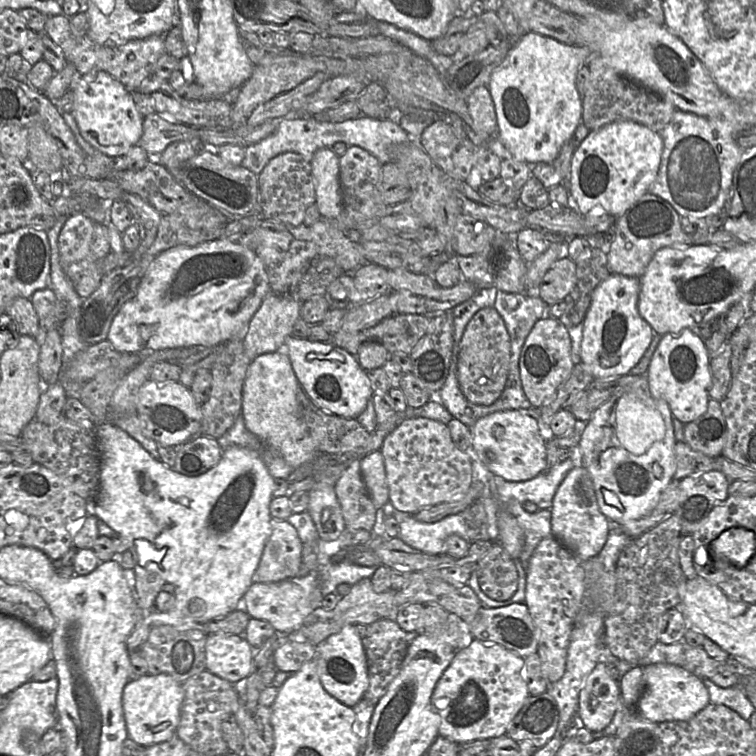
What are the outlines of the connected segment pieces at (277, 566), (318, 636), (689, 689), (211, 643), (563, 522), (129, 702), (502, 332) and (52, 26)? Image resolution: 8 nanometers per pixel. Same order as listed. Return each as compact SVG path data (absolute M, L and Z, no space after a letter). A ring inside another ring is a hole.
M271 520L271 535L267 540L253 583L279 583L299 580L303 543L297 530L288 521Z
M363 578L351 586L349 593L344 595L334 608L324 609L318 607L312 611L297 632L301 633L307 641L317 647L346 625L360 623L369 625L379 619L388 618L393 610L395 592L376 592L371 579Z
M656 663L643 666L644 690L638 701L639 713L651 722L685 721L709 703L709 692L701 678L683 667Z
M209 634L206 642L206 671L236 687L254 671L255 650L242 635Z
M574 466L560 483L551 506L552 535L580 560L595 557L602 550L612 523L600 511L591 477L584 466Z
M146 674L136 680L130 680L122 694L128 737L144 747L171 739L176 734L183 699L182 683L167 674Z
M494 307L480 309L464 330L457 360L457 379L466 399L476 405L493 404L505 388L510 359L510 337L504 320Z
M65 15L48 16L45 33L60 46L67 63L75 67L78 76L104 71L119 80L130 91L136 91L145 78L151 77L155 63L162 55L168 54L164 42L165 34L131 40L118 47L107 47L97 44L88 35L75 37L71 32L70 18Z

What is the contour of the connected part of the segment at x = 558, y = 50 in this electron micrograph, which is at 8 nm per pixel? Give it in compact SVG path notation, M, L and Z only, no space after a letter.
M527 32L519 37L503 62L492 72L486 87L495 106L496 135L517 160L529 164L552 162L562 146L573 138L582 121L582 97L576 85L576 76L592 52L585 45L568 45L536 32Z

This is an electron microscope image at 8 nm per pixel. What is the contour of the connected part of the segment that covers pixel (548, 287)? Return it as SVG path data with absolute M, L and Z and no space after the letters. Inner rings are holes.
M558 259L544 275L538 296L548 306L564 300L576 288L576 263L572 259Z

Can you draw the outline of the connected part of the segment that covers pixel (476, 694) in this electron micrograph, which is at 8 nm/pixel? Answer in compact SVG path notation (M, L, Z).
M474 639L459 651L442 674L432 694L432 706L440 718L439 735L456 743L505 735L509 724L530 696L523 678L524 664L524 658L492 641Z

